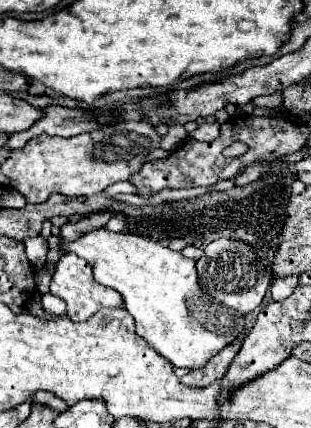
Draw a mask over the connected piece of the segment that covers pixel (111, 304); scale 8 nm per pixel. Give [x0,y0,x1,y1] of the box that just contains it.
[50,254,122,322]

